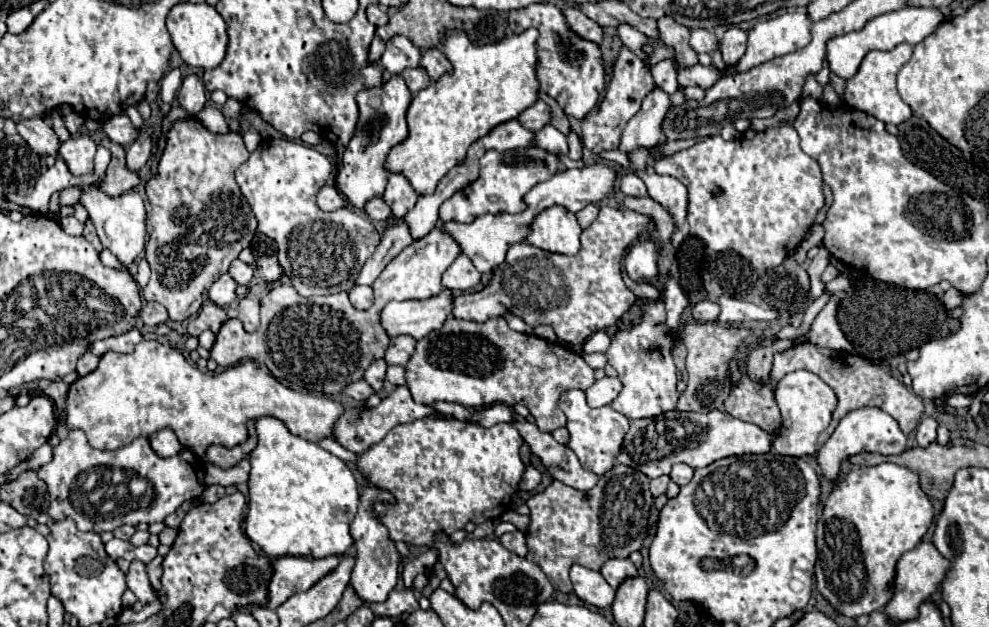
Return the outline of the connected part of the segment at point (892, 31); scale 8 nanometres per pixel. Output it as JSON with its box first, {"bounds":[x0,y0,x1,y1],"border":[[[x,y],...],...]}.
{"bounds":[826,6,944,80],"border":[[[908,6],[908,8],[896,10],[896,12],[882,14],[882,16],[874,18],[874,20],[870,20],[860,32],[848,32],[848,34],[830,38],[828,44],[826,44],[826,60],[830,64],[830,70],[836,76],[848,80],[848,78],[852,78],[858,72],[858,66],[860,66],[862,58],[870,50],[892,50],[892,48],[896,48],[902,42],[914,46],[914,44],[922,42],[928,34],[932,34],[942,20],[944,20],[942,12],[934,10],[934,8],[914,8],[914,6]]]}

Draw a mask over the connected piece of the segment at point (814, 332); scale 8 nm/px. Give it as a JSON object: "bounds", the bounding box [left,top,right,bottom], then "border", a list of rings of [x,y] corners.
{"bounds":[808,296,856,354],"border":[[[830,296],[826,306],[820,310],[816,320],[812,322],[808,340],[818,346],[826,346],[832,350],[850,350],[850,354],[856,354],[856,350],[850,346],[850,342],[846,342],[846,338],[838,326],[836,310],[838,310],[838,298]]]}

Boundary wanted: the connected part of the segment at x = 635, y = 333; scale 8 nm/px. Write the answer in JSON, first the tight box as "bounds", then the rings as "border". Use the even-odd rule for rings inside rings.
{"bounds":[606,300,676,418],"border":[[[662,300],[646,302],[642,306],[644,318],[630,330],[618,330],[612,334],[614,342],[606,352],[608,364],[614,366],[624,388],[620,396],[612,402],[612,408],[622,412],[626,418],[654,418],[676,408],[676,366],[672,360],[674,332],[666,328],[666,310]]]}

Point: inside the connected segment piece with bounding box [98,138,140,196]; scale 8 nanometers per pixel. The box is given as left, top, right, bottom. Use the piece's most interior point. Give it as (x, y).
(117, 180)

